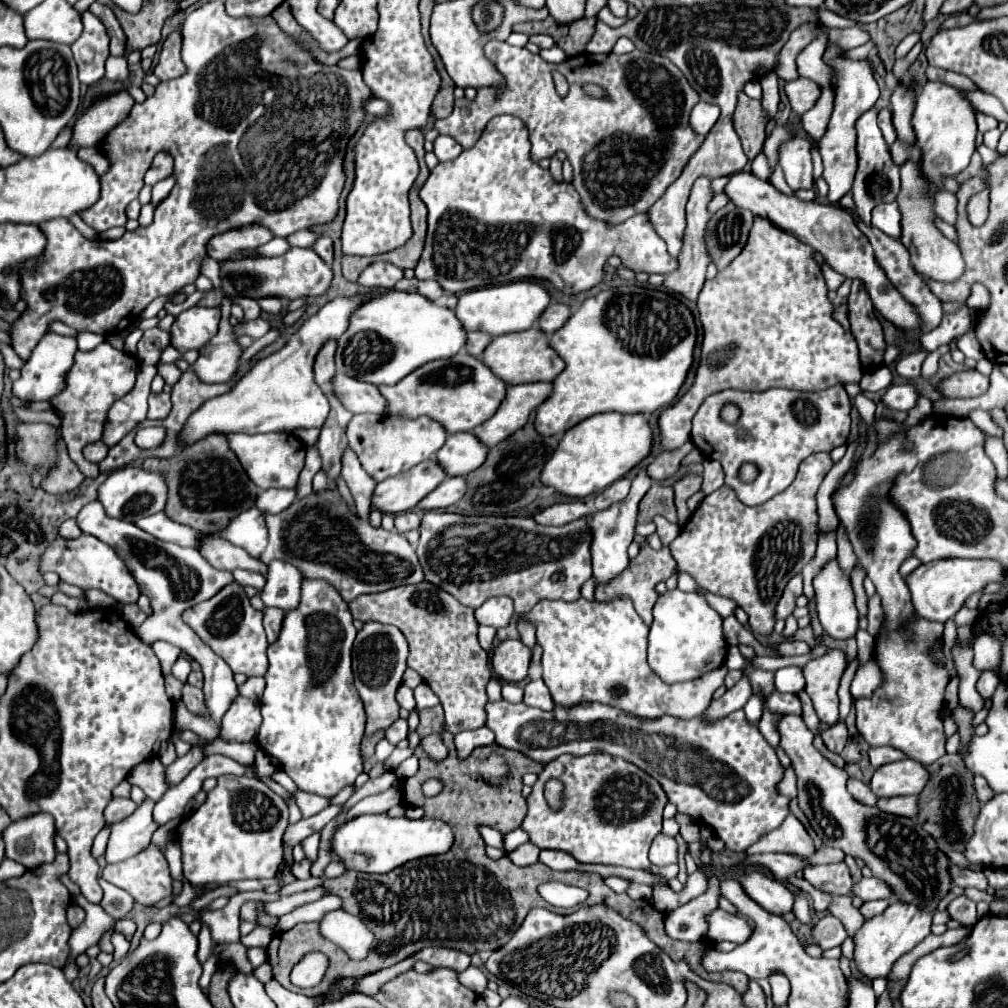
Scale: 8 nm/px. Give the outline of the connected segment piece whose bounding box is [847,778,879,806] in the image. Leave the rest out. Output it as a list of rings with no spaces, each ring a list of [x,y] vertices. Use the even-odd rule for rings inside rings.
[[[849,778],[849,780],[847,780],[847,790],[853,794],[855,800],[859,800],[859,802],[863,802],[863,804],[869,804],[869,806],[875,806],[875,802],[879,800],[879,798],[871,792],[871,788],[869,788],[867,784],[863,784],[861,780],[857,780],[857,778]]]

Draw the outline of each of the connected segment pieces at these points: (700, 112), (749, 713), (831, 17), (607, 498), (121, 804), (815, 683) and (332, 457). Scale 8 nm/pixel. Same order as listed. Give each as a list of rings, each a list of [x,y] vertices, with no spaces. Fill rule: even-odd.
[[[699,102],[691,110],[691,126],[697,134],[703,134],[703,136],[713,128],[717,118],[719,118],[719,106],[715,106],[715,104]]]
[[[751,696],[743,710],[745,710],[747,720],[749,720],[751,724],[755,724],[755,726],[757,726],[757,724],[759,724],[759,720],[761,720],[761,700],[759,700],[757,696]]]
[[[819,10],[819,22],[827,28],[849,28],[849,26],[855,26],[855,22],[847,20],[847,18],[841,18],[839,14],[831,12],[831,10]]]
[[[629,476],[617,480],[615,484],[611,484],[609,488],[605,488],[605,490],[595,498],[595,508],[597,508],[597,510],[605,510],[605,508],[609,508],[611,504],[627,498],[629,486],[631,486],[631,478],[629,478]]]
[[[113,798],[109,802],[109,806],[105,808],[105,824],[111,826],[115,822],[121,822],[123,818],[131,816],[135,812],[135,808],[137,808],[137,804],[129,798]]]
[[[829,650],[827,654],[817,656],[817,658],[809,660],[803,666],[803,674],[805,674],[805,680],[807,680],[805,692],[813,700],[815,712],[817,712],[817,716],[819,716],[821,722],[835,724],[839,720],[839,696],[837,696],[837,688],[839,688],[839,680],[841,680],[841,676],[843,676],[843,672],[845,672],[847,666],[849,666],[849,660],[847,660],[847,652],[845,650]]]
[[[331,386],[325,390],[325,396],[329,398],[331,414],[329,414],[325,426],[321,428],[321,436],[319,436],[315,446],[321,452],[323,470],[327,472],[329,480],[335,480],[341,472],[343,450],[349,448],[345,428],[347,428],[349,420],[353,418],[353,414],[345,406],[341,406],[341,402],[339,402],[339,398],[335,398],[335,392],[331,390]]]

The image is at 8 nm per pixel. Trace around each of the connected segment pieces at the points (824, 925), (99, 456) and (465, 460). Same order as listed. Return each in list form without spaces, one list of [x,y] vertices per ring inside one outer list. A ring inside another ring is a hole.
[[[825,916],[813,926],[813,942],[821,948],[835,948],[847,938],[843,924],[835,916]]]
[[[105,442],[89,444],[89,446],[83,450],[85,458],[91,460],[91,462],[101,462],[101,460],[107,456],[107,452],[109,452],[109,446],[105,446]]]
[[[459,432],[447,438],[445,446],[437,452],[437,460],[449,476],[467,476],[485,462],[487,450],[473,432]]]

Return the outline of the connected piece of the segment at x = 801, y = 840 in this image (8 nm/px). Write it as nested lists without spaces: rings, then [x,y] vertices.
[[[789,814],[789,818],[785,818],[777,830],[765,834],[759,842],[745,850],[745,854],[763,852],[793,852],[799,856],[811,856],[815,852],[815,846],[803,824],[793,814]]]

